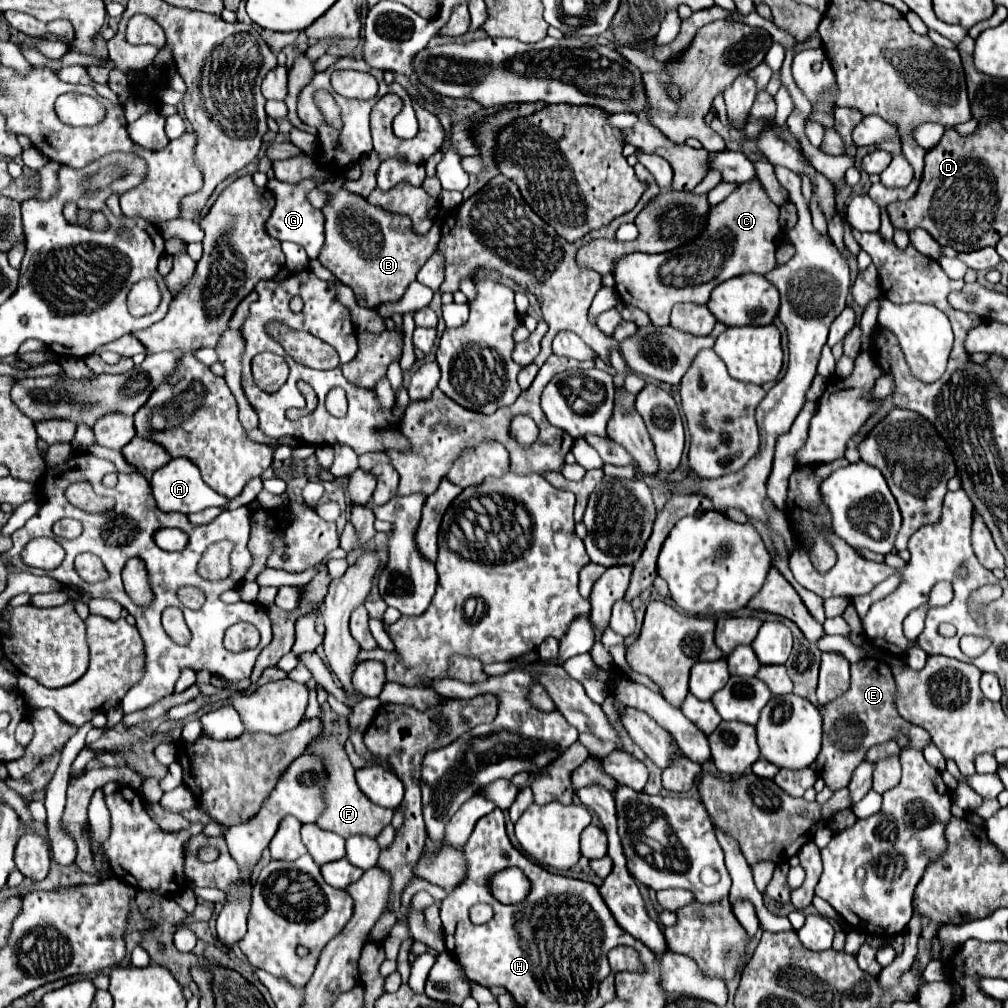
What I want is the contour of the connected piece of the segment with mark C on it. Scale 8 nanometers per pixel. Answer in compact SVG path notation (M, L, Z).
M755 177L739 183L727 199L709 209L701 235L691 243L667 253L631 253L621 257L613 269L615 289L623 303L645 311L653 325L669 325L671 307L675 303L705 305L711 291L723 281L741 273L765 275L775 269L779 235L779 207L769 199L763 183Z

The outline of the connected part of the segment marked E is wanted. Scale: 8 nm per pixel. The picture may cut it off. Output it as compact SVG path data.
M861 659L859 663L851 665L849 691L837 701L833 701L831 705L825 705L825 709L821 709L823 749L815 761L815 771L823 777L827 787L823 787L823 791L817 793L819 803L825 803L833 791L849 785L853 769L865 759L865 753L869 747L873 747L875 743L896 740L897 732L903 727L904 733L910 739L907 748L924 749L932 742L927 731L906 722L899 716L895 709L895 697L897 697L897 685L887 663L877 659Z

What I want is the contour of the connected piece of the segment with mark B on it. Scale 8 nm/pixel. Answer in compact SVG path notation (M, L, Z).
M307 155L275 161L273 171L279 181L291 185L301 183L303 179L313 179L317 189L327 195L327 203L321 209L325 215L325 245L319 263L353 289L361 307L379 309L385 303L399 301L409 283L415 281L419 267L437 249L439 225L433 225L429 233L419 235L407 215L397 215L371 205L365 197L345 189L343 175L323 169Z

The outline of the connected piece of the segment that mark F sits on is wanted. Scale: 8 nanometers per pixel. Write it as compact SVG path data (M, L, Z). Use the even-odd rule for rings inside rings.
M325 737L325 753L319 755L325 761L325 787L323 787L323 791L325 791L325 797L323 797L325 809L319 815L317 825L321 829L333 831L333 833L337 833L337 835L341 835L345 839L351 837L351 835L377 837L381 833L381 829L391 823L393 811L391 809L385 809L385 807L379 807L379 805L373 805L361 793L361 789L355 783L355 769L349 763L349 757L347 757L343 745L331 741L331 753L327 753L327 745L329 745L329 739Z

